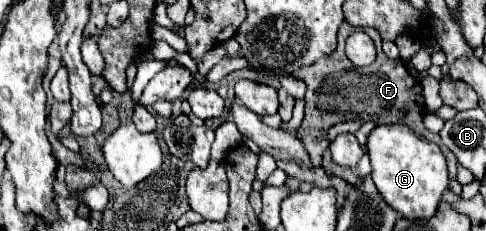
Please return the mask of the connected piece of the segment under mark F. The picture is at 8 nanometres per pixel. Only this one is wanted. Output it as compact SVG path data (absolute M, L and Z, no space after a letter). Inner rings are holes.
M346 21L340 25L340 31L338 31L338 47L332 55L326 55L324 59L316 61L314 65L310 67L300 67L298 71L294 71L296 77L304 79L306 85L308 85L308 91L306 91L306 111L304 111L304 121L302 125L296 129L296 137L304 143L310 159L312 159L312 165L314 167L320 167L322 163L322 153L324 149L330 145L328 141L328 129L332 125L336 125L338 121L342 121L346 115L346 111L350 111L350 119L354 117L360 117L364 121L378 121L378 115L382 113L382 123L398 123L400 121L400 111L404 113L404 121L408 121L408 127L420 135L420 137L426 137L426 139L436 139L432 133L426 131L424 123L422 123L422 113L426 111L424 109L424 101L422 101L422 85L410 75L408 67L404 61L392 61L384 55L382 51L382 39L378 35L376 29L372 27L364 27L362 31L368 33L372 37L372 41L376 43L376 49L378 49L378 57L372 65L368 67L354 67L350 63L350 59L346 57L344 53L344 45L346 45L346 39L348 35L356 31L352 25L348 25ZM340 93L350 93L350 103L348 99L342 103L340 99Z

